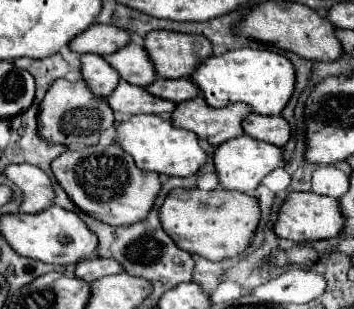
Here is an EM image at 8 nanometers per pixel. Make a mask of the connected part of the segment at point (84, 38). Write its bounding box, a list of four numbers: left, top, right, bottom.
[69,24,129,56]

